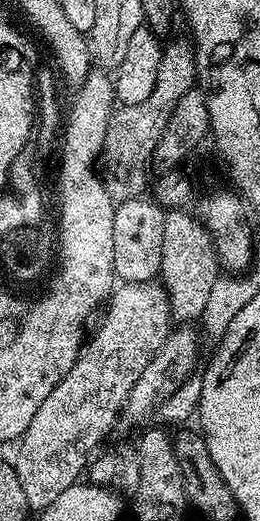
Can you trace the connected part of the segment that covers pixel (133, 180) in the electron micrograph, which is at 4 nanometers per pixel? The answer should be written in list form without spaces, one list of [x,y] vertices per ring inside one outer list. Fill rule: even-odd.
[[[183,38],[173,41],[170,45],[168,43],[162,49],[158,77],[150,97],[142,102],[120,105],[108,123],[104,153],[105,158],[109,160],[113,176],[118,181],[117,186],[122,197],[135,198],[144,193],[142,190],[144,186],[146,189],[149,180],[146,170],[149,170],[153,152],[167,128],[167,122],[180,99],[187,94],[187,90],[196,85],[199,76],[196,51],[192,41]]]

